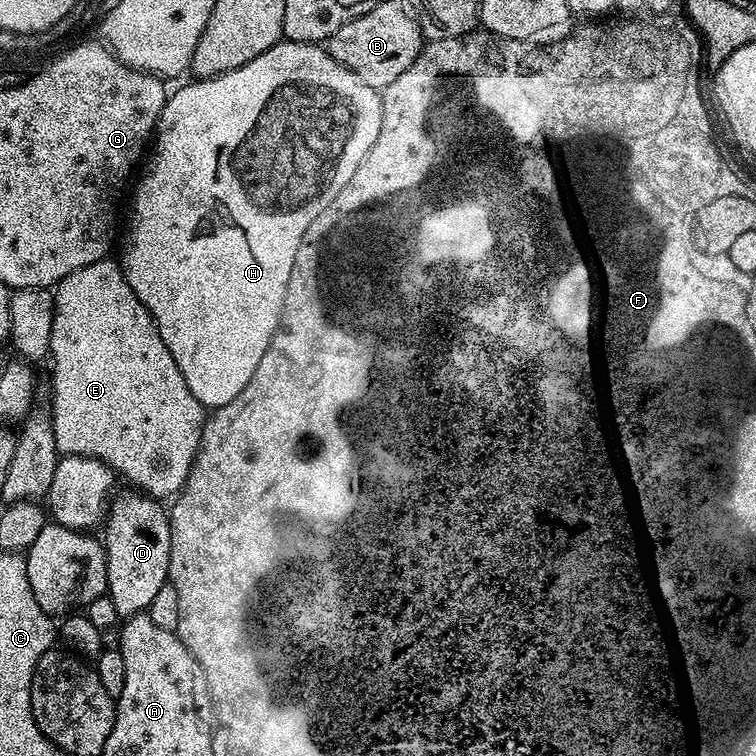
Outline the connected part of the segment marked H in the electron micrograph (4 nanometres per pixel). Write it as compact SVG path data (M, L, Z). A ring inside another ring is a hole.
M281 39L280 43L270 46L266 54L258 54L258 58L234 70L223 72L220 76L196 78L191 82L193 84L169 95L160 121L156 124L154 143L147 157L148 165L146 160L144 173L132 196L132 217L128 220L128 233L124 236L122 267L126 282L130 282L130 290L138 294L138 302L142 302L142 306L146 306L152 315L158 334L162 334L162 342L166 342L166 350L170 350L170 358L178 362L178 370L182 370L182 378L186 378L190 394L194 394L194 398L198 398L205 409L215 410L224 408L234 398L238 398L246 382L250 382L254 370L258 370L262 354L266 354L280 327L286 286L290 282L290 270L294 270L294 254L298 254L298 242L302 242L306 226L310 226L310 222L314 222L314 218L318 218L318 214L322 214L322 210L334 202L338 190L342 190L342 186L346 186L350 178L356 176L366 154L372 152L374 141L379 137L378 130L382 126L382 114L386 109L380 101L381 93L362 82L358 74L346 70L346 66L339 64L329 54L327 47L293 40Z

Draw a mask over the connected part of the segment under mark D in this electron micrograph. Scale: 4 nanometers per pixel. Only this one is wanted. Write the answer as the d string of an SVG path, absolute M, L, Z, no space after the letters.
M128 490L125 496L111 501L106 508L108 533L102 536L106 574L107 596L114 602L121 618L147 613L150 602L154 602L158 590L169 583L170 534L172 521L159 499L139 490Z

